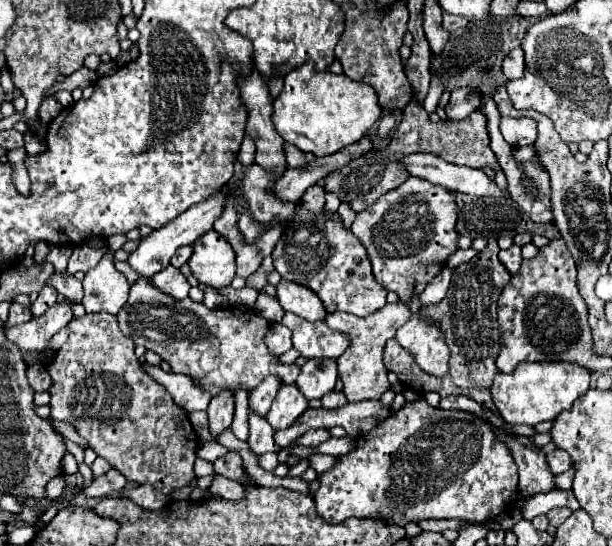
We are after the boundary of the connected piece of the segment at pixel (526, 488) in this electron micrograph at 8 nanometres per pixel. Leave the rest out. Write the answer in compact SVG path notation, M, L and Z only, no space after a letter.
M497 430L497 436L509 444L515 464L519 468L519 492L523 496L531 496L537 492L551 492L555 490L555 476L547 466L547 458L543 452L529 450L515 442L511 436L503 436Z

